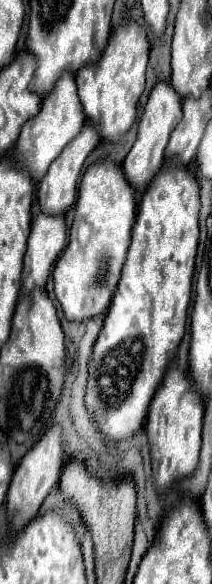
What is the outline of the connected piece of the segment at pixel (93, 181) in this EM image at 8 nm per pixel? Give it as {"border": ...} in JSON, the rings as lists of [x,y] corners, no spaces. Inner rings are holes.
{"border":[[[112,162],[92,164],[86,170],[80,184],[68,246],[54,268],[54,292],[68,320],[82,322],[86,318],[104,314],[108,310],[116,284],[120,280],[120,272],[126,260],[126,250],[130,246],[130,232],[134,226],[134,218],[136,218],[136,196],[134,196],[134,188],[124,180],[122,168]]]}

